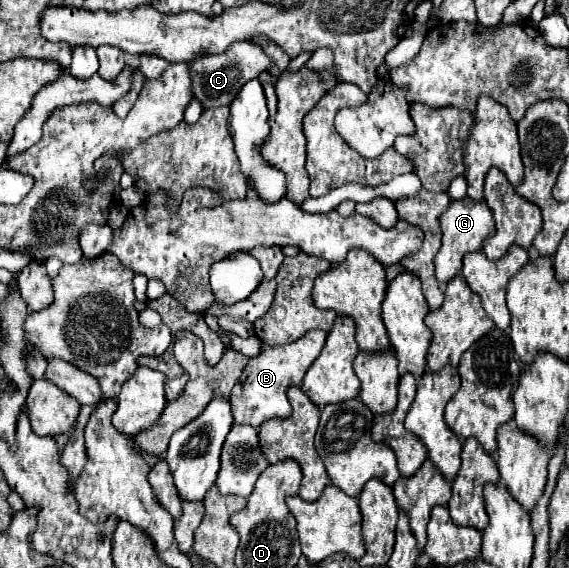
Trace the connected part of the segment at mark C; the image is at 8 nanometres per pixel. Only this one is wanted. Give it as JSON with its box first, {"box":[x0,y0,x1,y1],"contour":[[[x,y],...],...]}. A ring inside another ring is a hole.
{"box":[193,42,275,108],"contour":[[[241,42],[233,44],[225,50],[225,54],[217,56],[201,56],[201,60],[193,60],[193,92],[195,98],[201,100],[203,108],[217,108],[217,106],[229,106],[241,86],[249,82],[251,78],[257,78],[263,70],[275,66],[275,60],[265,54],[263,46],[255,42]]]}

